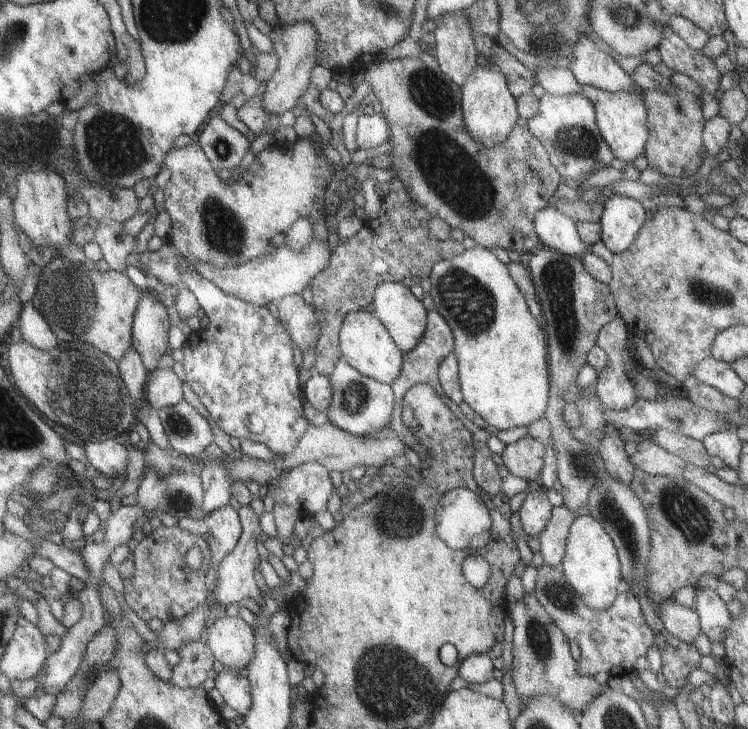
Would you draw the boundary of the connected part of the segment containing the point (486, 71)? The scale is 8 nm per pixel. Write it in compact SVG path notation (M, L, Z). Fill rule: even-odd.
M492 63L488 66L478 66L472 70L466 86L463 86L464 118L466 126L476 142L482 146L496 146L504 142L511 130L519 122L518 100L511 93L507 78Z

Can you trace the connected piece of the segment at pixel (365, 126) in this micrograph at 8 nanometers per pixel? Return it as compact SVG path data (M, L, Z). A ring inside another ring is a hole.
M384 114L362 115L357 130L357 142L361 153L378 148L392 138L392 122Z

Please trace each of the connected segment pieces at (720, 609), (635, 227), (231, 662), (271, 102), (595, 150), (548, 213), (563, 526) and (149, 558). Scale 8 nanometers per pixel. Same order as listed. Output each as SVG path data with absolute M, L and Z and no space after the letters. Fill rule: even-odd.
M695 587L695 591L696 608L694 610L699 618L701 632L704 632L711 643L724 642L724 634L732 618L726 602L715 590Z
M618 194L606 199L603 205L603 214L600 222L598 222L601 226L600 240L604 242L609 252L613 252L613 255L624 252L624 250L628 250L632 242L636 240L636 234L638 234L642 226L644 226L647 212L639 201Z
M242 617L220 618L208 630L210 646L220 667L248 668L256 654L256 630Z
M306 20L292 26L282 25L272 32L272 36L276 42L275 52L280 57L280 70L267 82L264 108L270 110L270 114L278 116L292 110L308 90L308 86L312 86L312 70L320 62L320 34L312 20Z
M583 93L544 94L538 99L538 112L528 119L528 126L546 147L551 163L559 170L563 181L576 186L594 173L597 162L611 165L615 158L598 132L594 106Z
M551 205L536 212L534 226L540 244L557 250L562 255L580 257L588 251L588 247L578 236L576 223Z
M560 506L553 507L548 522L539 534L540 550L544 558L544 566L552 568L561 564L564 556L566 541L572 522L579 514L570 512L568 508Z
M165 522L164 525L152 534L148 535L139 543L132 553L134 556L135 571L130 571L130 574L123 576L125 583L124 599L128 606L132 608L145 622L153 618L160 618L166 624L168 622L176 622L178 618L184 618L188 614L192 614L192 610L196 610L198 606L202 606L210 596L211 587L207 582L209 570L213 562L212 547L207 538L202 534L189 532L182 528L182 525L177 525L173 522ZM200 546L204 553L204 564L198 571L192 571L186 564L186 554L194 548Z

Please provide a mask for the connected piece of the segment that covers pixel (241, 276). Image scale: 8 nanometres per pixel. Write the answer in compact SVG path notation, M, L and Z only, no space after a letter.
M313 236L309 246L302 252L296 252L290 246L280 246L276 252L270 252L251 260L242 266L218 267L214 264L202 261L195 262L195 269L207 278L217 284L226 294L238 296L246 302L256 304L256 306L268 306L268 304L277 304L281 298L288 295L302 294L308 286L312 286L316 276L330 265L333 256L330 242Z

